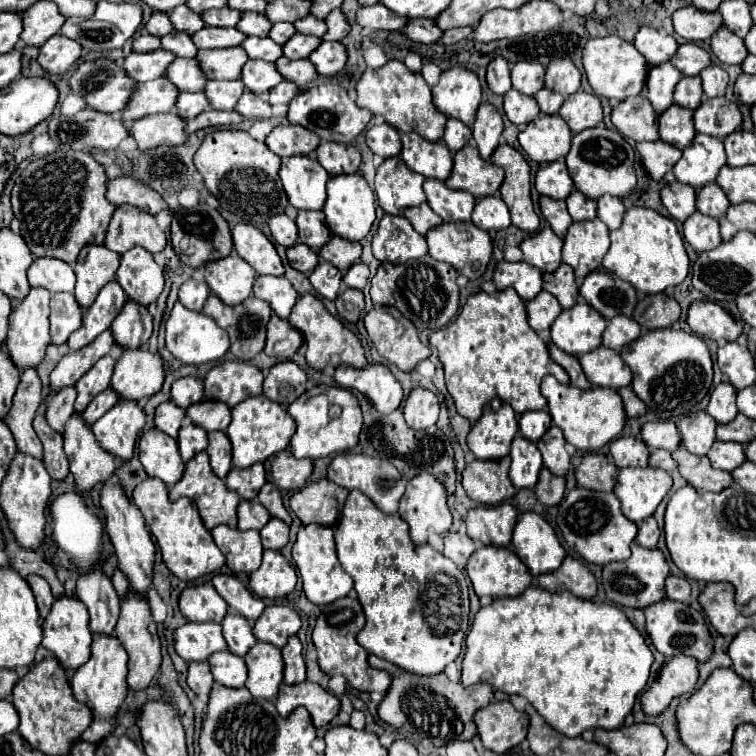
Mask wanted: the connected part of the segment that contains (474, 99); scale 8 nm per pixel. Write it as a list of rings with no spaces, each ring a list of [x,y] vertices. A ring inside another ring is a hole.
[[[449,68],[441,72],[439,82],[431,88],[433,104],[445,116],[457,118],[471,126],[477,106],[481,104],[481,84],[475,72],[467,68]]]

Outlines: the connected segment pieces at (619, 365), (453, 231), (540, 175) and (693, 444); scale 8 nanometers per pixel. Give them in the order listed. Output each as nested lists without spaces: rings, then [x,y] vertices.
[[[599,346],[593,352],[587,352],[579,358],[583,372],[587,380],[593,386],[605,386],[605,388],[623,388],[631,384],[631,370],[621,360],[619,352],[613,352],[611,348]]]
[[[443,222],[437,228],[431,228],[425,238],[429,244],[429,254],[435,260],[451,264],[459,274],[467,276],[469,280],[477,280],[491,260],[493,244],[489,234],[471,222]]]
[[[555,160],[547,166],[541,166],[535,174],[535,188],[543,196],[565,200],[573,190],[573,180],[567,172],[565,160]]]
[[[695,412],[677,422],[681,444],[695,456],[705,456],[715,442],[717,422],[707,412]]]

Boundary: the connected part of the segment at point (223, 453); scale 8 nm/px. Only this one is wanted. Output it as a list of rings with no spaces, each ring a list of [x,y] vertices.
[[[209,432],[209,446],[205,450],[211,460],[213,472],[225,480],[231,470],[231,442],[225,432]]]

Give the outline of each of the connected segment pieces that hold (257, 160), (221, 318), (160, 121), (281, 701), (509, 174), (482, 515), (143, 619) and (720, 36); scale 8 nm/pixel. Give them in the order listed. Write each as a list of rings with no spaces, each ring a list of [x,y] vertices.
[[[215,130],[207,134],[193,162],[207,190],[219,200],[219,206],[237,214],[247,224],[265,224],[271,216],[283,214],[289,204],[277,174],[281,158],[273,154],[265,142],[253,140],[245,130]]]
[[[209,296],[203,308],[203,314],[211,316],[223,330],[227,330],[229,338],[231,338],[231,352],[241,358],[241,360],[253,360],[265,346],[265,328],[271,316],[271,308],[265,300],[259,300],[255,296],[249,296],[245,302],[237,304],[237,306],[227,306],[223,304],[217,296]]]
[[[151,114],[135,120],[129,126],[129,136],[135,138],[139,150],[157,146],[181,146],[187,140],[185,122],[175,114]]]
[[[301,682],[301,684],[281,684],[279,696],[277,696],[277,712],[281,716],[289,716],[295,708],[303,706],[315,724],[315,728],[321,728],[329,724],[337,712],[339,712],[339,698],[321,688],[313,682]]]
[[[501,144],[491,162],[505,170],[505,180],[501,186],[501,198],[511,212],[511,220],[523,232],[535,232],[539,228],[539,216],[533,210],[531,202],[531,176],[527,160],[509,144]]]
[[[511,504],[475,506],[465,516],[467,536],[485,546],[509,546],[519,512]]]
[[[129,590],[127,598],[121,602],[121,616],[119,622],[115,626],[115,636],[121,640],[121,644],[125,646],[125,652],[129,654],[129,674],[127,674],[127,686],[131,690],[145,690],[157,676],[159,666],[161,666],[161,642],[157,636],[157,624],[151,616],[149,604],[135,594],[133,590]]]
[[[721,26],[711,36],[711,50],[723,64],[741,64],[749,54],[745,48],[745,42],[733,32],[729,32],[729,28],[725,26]]]

